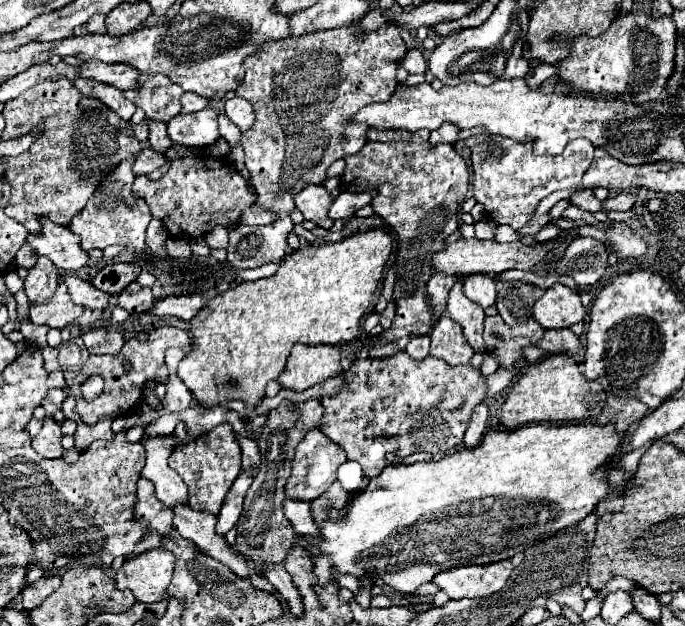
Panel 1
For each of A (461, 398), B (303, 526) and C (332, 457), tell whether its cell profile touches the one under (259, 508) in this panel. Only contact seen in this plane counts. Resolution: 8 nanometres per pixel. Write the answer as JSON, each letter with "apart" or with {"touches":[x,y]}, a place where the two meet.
{"A":{"touches":[323,412]},"B":{"touches":[286,517]},"C":{"touches":[293,459]}}

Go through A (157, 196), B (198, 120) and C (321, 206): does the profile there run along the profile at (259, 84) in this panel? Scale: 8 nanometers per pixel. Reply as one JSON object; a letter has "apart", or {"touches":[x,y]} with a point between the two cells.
{"A":{"touches":[256,194]},"B":"apart","C":{"touches":[302,189]}}

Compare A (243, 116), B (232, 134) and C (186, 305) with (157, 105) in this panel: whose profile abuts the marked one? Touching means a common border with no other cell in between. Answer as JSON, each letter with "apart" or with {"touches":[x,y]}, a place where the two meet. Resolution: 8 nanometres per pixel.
{"A":"apart","B":"apart","C":"apart"}

